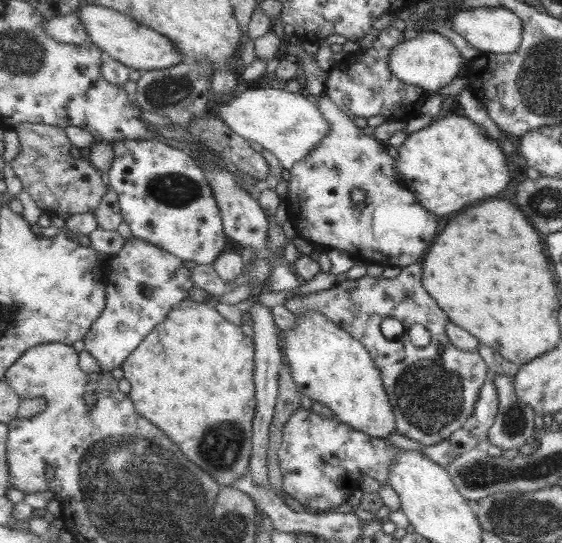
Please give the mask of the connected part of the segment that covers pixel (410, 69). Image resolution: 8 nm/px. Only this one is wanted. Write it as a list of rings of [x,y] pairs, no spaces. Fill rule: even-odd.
[[[420,31],[417,37],[401,41],[391,51],[391,57],[389,57],[389,70],[397,78],[433,93],[439,91],[445,85],[449,85],[458,74],[464,74],[467,65],[469,65],[469,61],[461,56],[461,53],[449,38],[434,31]]]

